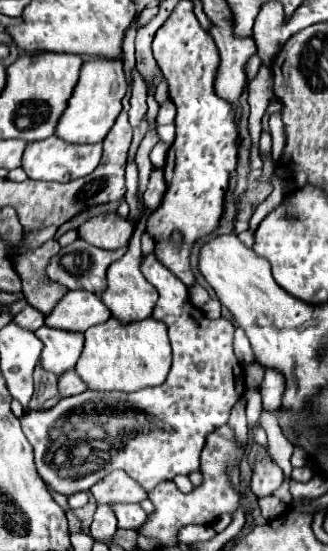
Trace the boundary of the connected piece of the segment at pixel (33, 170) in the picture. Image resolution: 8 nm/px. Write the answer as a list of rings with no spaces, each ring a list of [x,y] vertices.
[[[50,136],[42,142],[32,142],[26,146],[22,154],[22,168],[32,180],[54,180],[54,182],[70,182],[82,176],[88,176],[94,172],[94,168],[100,164],[102,156],[102,144],[66,144],[56,136]]]

